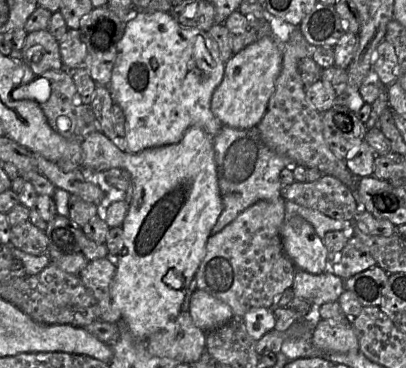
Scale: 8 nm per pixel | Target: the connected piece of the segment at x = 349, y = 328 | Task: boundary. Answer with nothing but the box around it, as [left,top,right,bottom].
[312,319,359,352]

